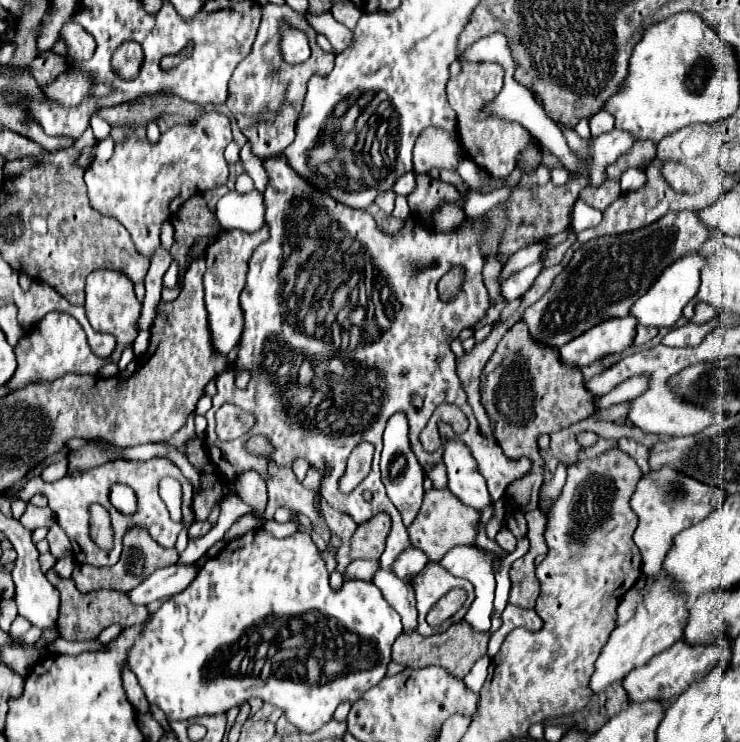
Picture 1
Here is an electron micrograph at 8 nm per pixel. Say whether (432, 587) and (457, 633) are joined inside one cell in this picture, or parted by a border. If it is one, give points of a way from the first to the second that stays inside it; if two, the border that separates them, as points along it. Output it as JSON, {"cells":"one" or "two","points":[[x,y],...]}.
{"cells":"two","points":[[416,632],[419,632],[423,637],[438,635],[443,633],[443,631],[446,631],[449,627],[451,627],[453,623],[462,620]]}

